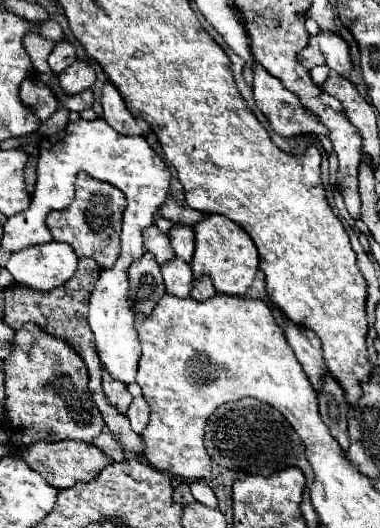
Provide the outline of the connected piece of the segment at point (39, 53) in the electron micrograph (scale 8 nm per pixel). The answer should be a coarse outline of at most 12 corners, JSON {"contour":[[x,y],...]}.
{"contour":[[27,33],[25,51],[29,53],[43,83],[53,77],[47,65],[55,43]]}

